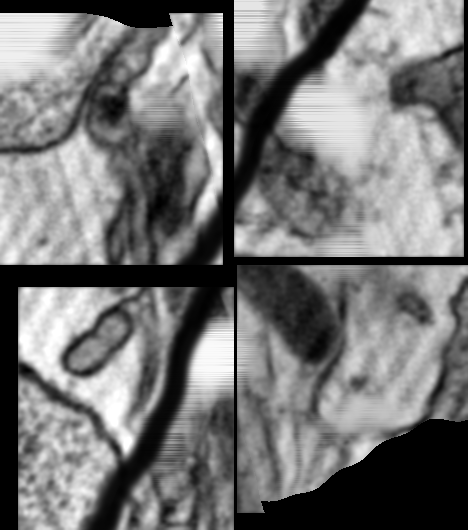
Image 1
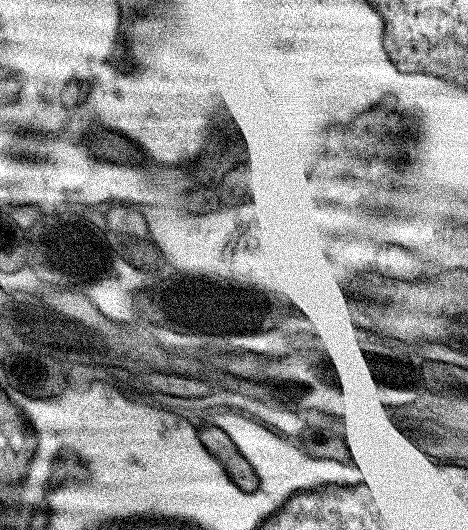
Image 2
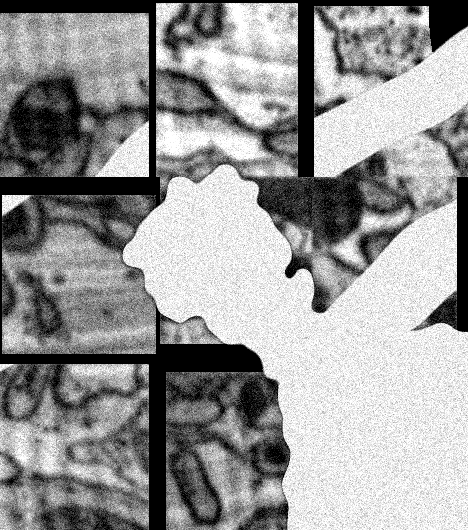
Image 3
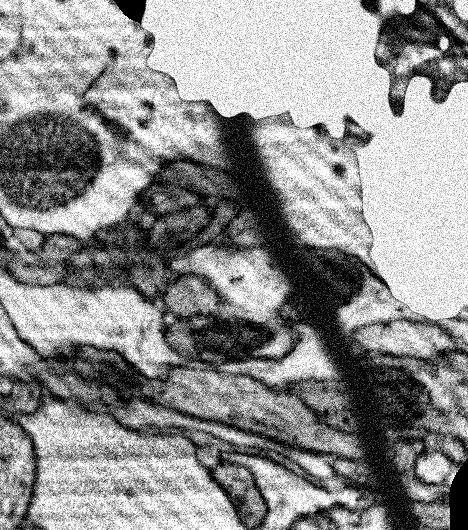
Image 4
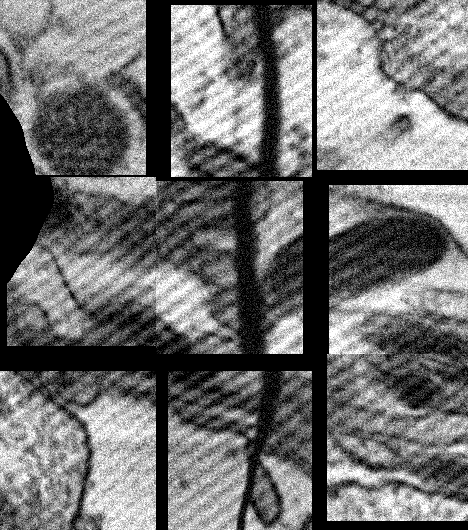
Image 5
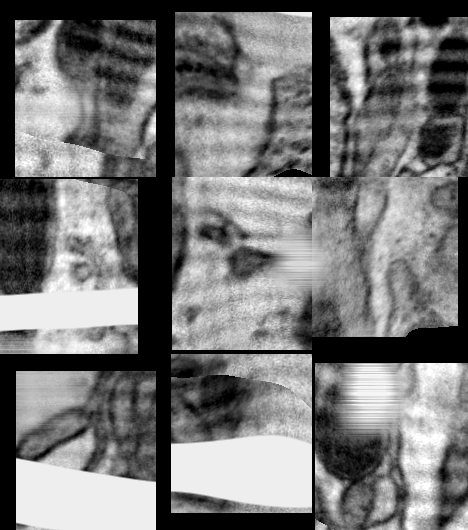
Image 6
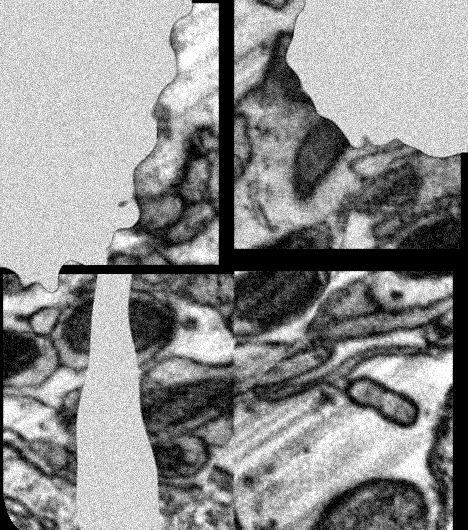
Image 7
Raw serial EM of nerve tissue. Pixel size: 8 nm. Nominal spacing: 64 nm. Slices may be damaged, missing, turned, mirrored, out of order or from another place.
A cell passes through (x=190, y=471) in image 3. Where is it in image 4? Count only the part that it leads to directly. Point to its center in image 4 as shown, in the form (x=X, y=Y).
(x=237, y=480)

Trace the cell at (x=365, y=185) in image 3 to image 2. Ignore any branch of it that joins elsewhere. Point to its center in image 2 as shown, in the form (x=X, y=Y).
(x=145, y=255)

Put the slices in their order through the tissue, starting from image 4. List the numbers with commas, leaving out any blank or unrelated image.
4, 5, 1, 7, 2, 6, 3

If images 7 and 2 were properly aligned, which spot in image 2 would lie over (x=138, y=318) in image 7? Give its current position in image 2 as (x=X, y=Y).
(x=86, y=248)

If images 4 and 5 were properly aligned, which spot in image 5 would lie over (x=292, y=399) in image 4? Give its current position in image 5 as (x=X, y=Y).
(x=293, y=400)

